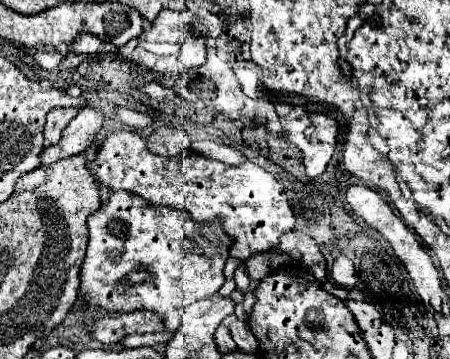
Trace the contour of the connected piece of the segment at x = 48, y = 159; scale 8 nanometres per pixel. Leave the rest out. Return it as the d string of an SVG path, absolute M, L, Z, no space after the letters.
M82 107L80 113L72 119L72 123L64 129L62 139L56 145L50 145L42 151L40 155L42 165L52 165L60 159L86 151L94 143L94 137L100 131L102 123L104 123L104 113L100 109Z

